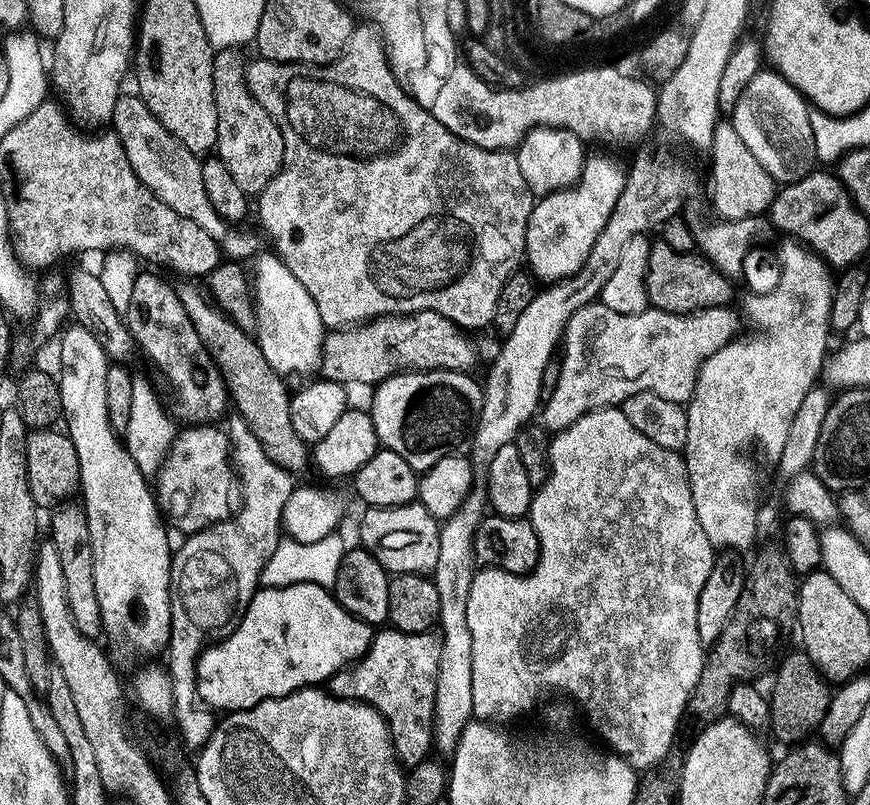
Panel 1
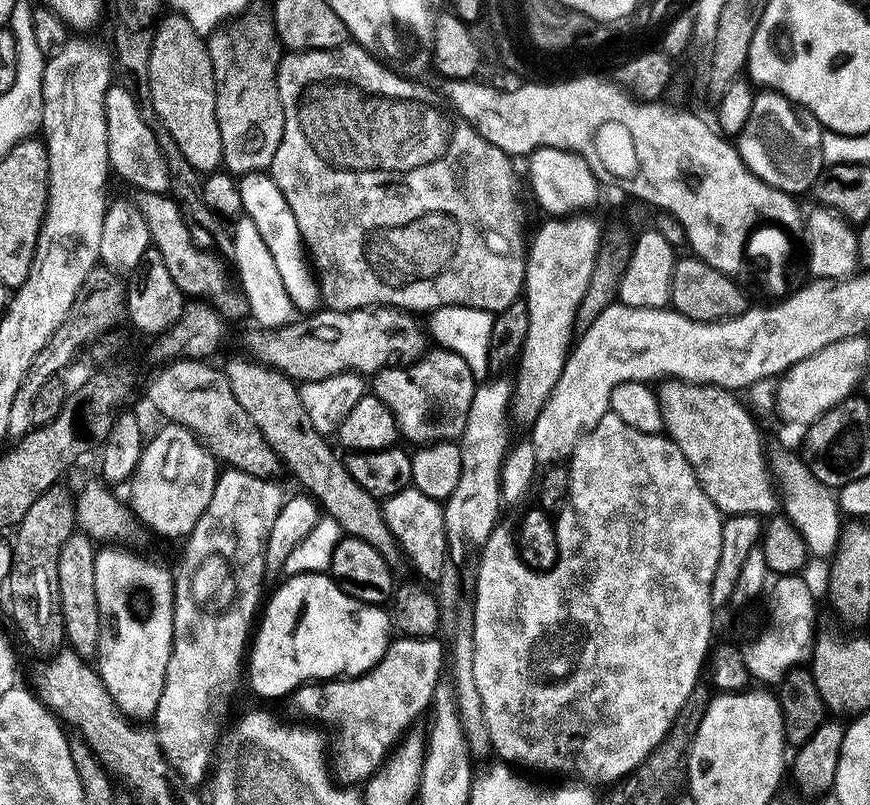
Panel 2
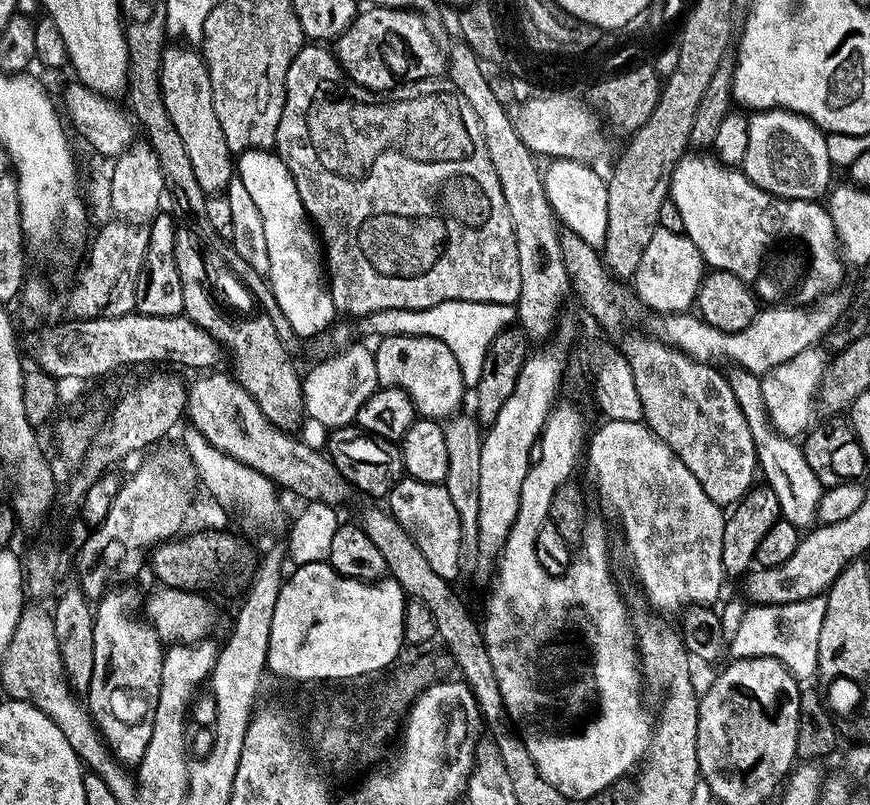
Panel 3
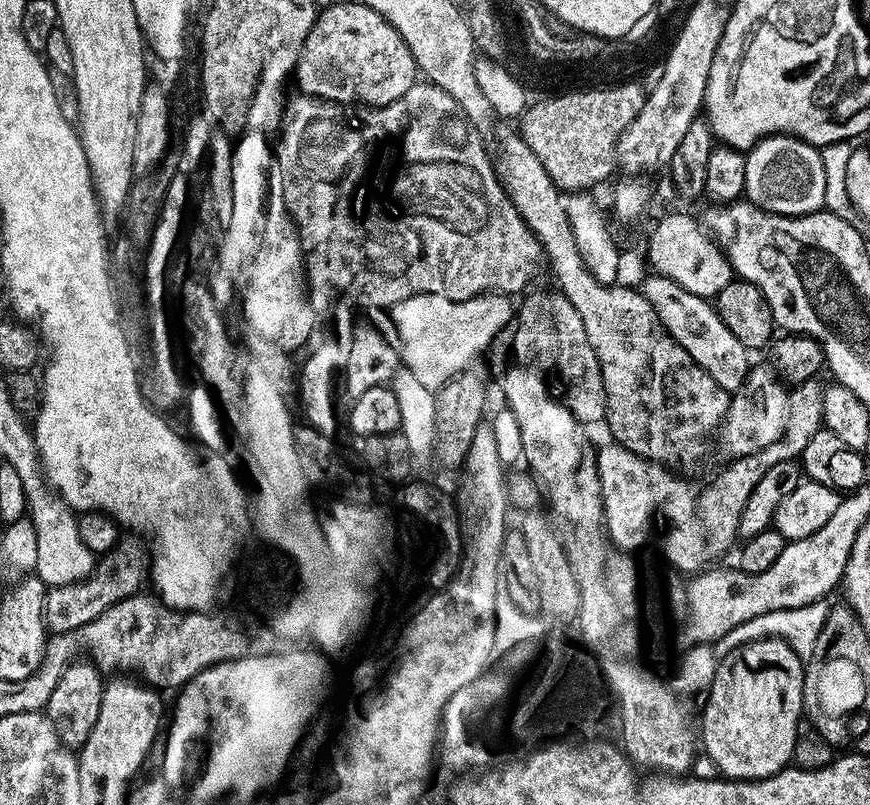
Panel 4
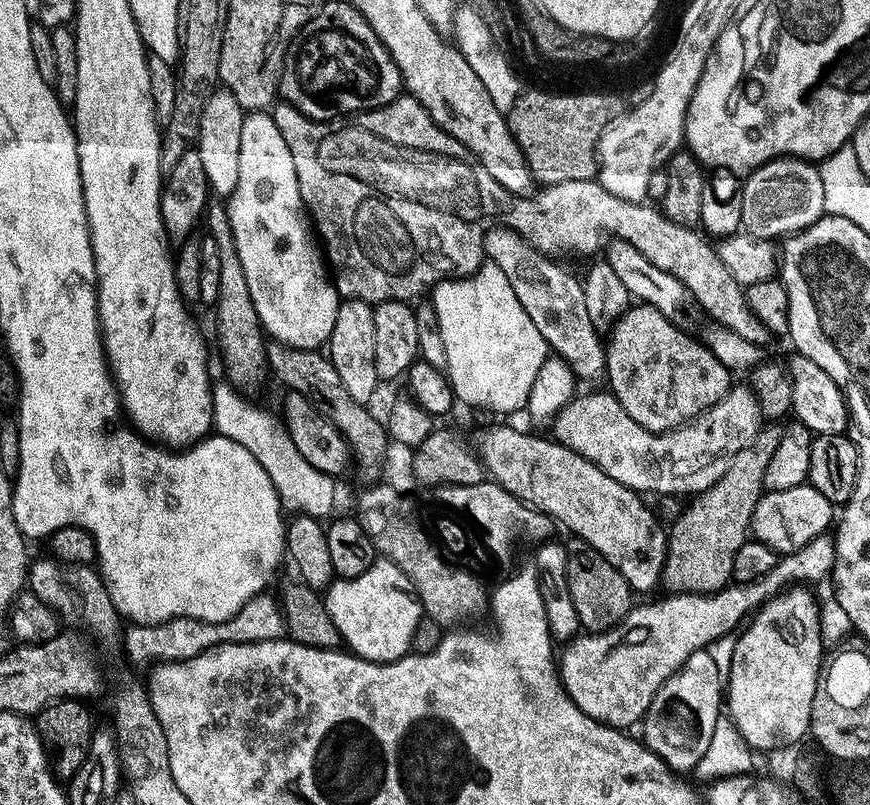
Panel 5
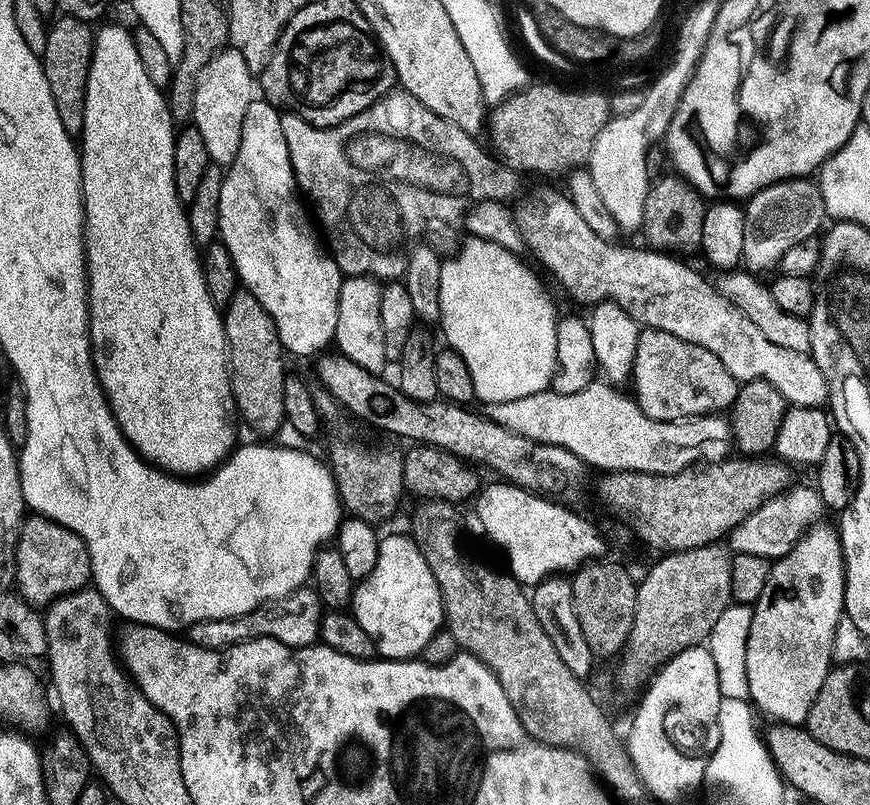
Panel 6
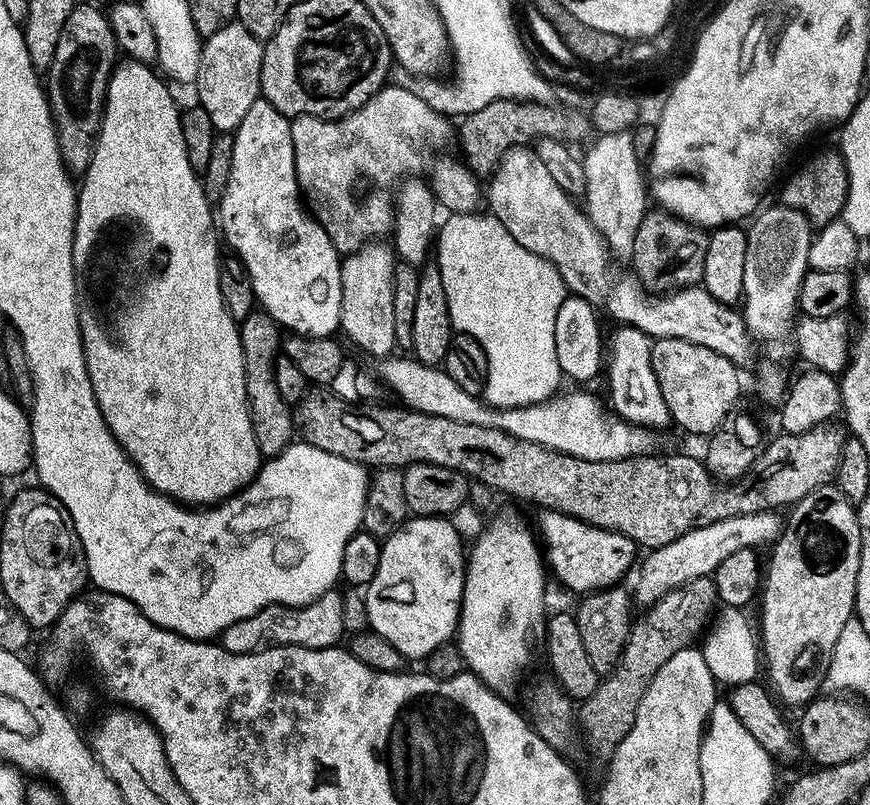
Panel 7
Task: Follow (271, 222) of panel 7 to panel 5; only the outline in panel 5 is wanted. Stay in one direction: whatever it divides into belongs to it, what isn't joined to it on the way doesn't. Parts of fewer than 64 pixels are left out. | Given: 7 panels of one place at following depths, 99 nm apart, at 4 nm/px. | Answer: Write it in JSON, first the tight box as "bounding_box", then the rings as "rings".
{"bounding_box":[226,111,340,349],"rings":[[[271,111],[245,115],[238,183],[226,205],[250,296],[265,333],[277,343],[298,349],[323,347],[332,336],[340,295],[303,207],[290,146],[286,146]]]}

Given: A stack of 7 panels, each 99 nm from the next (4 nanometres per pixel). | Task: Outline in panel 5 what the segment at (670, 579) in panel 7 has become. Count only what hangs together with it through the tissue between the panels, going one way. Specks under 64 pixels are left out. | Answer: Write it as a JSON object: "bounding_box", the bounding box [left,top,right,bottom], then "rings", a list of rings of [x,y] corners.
{"bounding_box":[750,482,834,554],"rings":[[[805,482],[790,490],[765,491],[752,515],[750,532],[755,539],[773,548],[777,554],[787,554],[797,552],[814,538],[825,535],[833,524],[834,506],[822,494],[818,494],[816,488]]]}

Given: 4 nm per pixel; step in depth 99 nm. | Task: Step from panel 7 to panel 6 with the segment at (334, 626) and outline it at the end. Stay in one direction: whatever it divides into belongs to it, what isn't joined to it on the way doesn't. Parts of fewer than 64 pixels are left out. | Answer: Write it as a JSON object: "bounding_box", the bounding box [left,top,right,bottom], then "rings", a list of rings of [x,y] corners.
{"bounding_box":[186,586,324,648],"rings":[[[305,586],[282,598],[268,599],[244,615],[230,619],[200,620],[187,627],[186,636],[192,643],[204,648],[227,648],[258,637],[270,637],[291,648],[307,648],[319,639],[323,615],[324,605],[317,591]]]}

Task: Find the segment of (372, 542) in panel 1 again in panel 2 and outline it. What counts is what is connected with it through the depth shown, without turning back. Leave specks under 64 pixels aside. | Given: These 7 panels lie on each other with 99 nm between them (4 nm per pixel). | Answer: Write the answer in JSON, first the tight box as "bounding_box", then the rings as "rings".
{"bounding_box":[382,488,449,582],"rings":[[[403,488],[393,496],[383,497],[382,507],[387,526],[394,536],[401,553],[412,563],[417,577],[428,582],[439,581],[444,565],[449,563],[448,531],[444,521],[444,505],[434,498],[426,498],[422,490]]]}

